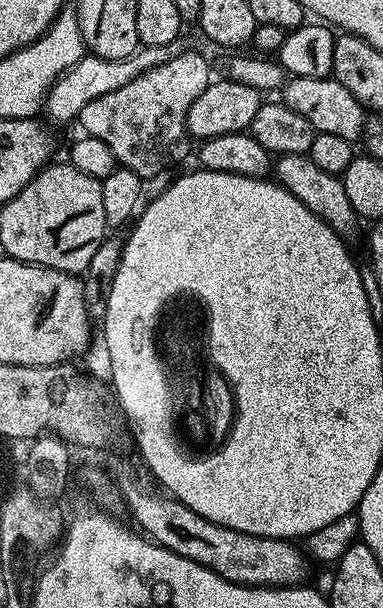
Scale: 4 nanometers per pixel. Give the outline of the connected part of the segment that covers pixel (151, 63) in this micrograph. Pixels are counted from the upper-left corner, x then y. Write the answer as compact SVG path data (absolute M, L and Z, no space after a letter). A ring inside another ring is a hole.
M180 43L168 44L167 46L141 46L133 56L125 57L119 61L112 61L111 58L101 58L92 54L86 54L82 60L75 62L71 70L67 70L53 84L53 89L45 97L43 105L44 115L49 115L57 124L69 124L78 119L80 112L88 103L101 98L105 94L119 90L120 87L139 78L140 75L151 71L153 67L163 66L183 51Z

